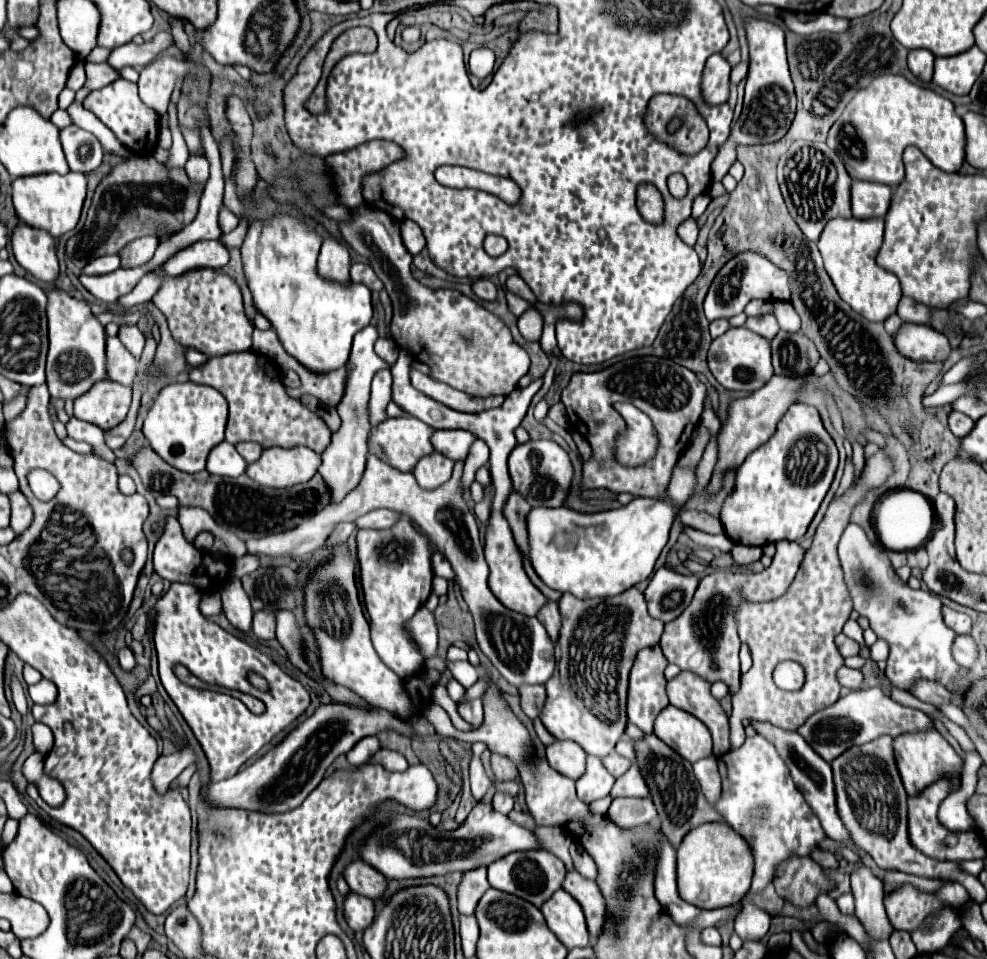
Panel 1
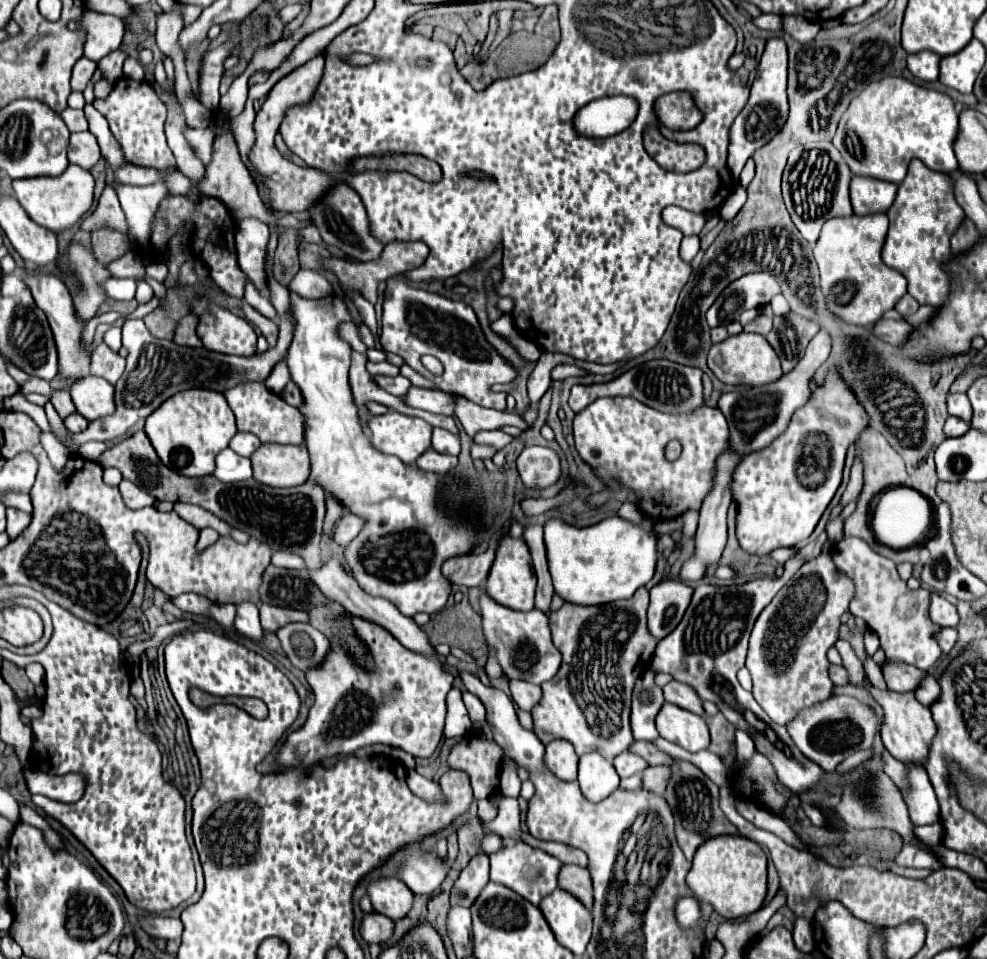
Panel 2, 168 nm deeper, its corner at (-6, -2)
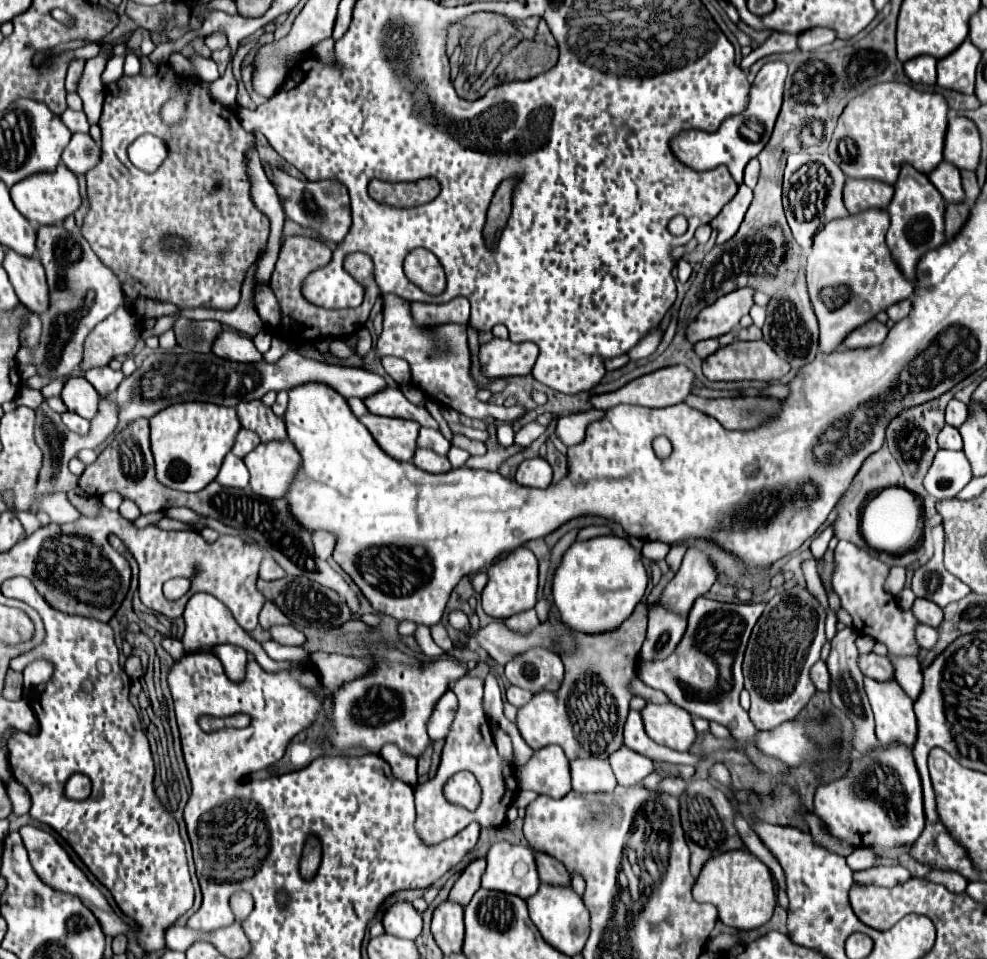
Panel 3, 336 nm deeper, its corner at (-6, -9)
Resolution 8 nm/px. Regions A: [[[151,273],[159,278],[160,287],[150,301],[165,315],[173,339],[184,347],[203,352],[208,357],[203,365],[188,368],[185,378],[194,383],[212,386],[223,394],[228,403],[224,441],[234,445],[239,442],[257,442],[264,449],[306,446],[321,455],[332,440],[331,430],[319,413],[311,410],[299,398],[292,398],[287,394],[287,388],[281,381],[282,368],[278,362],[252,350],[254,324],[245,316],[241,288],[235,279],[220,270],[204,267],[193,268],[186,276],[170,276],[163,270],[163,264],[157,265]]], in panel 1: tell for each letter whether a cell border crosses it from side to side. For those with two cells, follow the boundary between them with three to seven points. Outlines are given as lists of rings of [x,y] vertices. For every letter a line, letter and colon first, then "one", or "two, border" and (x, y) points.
A: two, border (251, 349), (229, 352), (208, 358)

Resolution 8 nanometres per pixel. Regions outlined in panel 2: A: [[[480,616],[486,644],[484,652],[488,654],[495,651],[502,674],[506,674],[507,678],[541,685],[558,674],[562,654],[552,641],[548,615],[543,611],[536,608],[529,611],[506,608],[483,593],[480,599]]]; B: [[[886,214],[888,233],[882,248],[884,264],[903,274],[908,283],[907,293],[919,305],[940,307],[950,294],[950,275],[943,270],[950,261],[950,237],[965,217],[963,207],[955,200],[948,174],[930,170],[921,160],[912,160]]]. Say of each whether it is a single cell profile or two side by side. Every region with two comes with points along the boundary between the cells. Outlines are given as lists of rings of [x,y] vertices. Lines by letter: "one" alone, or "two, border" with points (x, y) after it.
A: one
B: one

